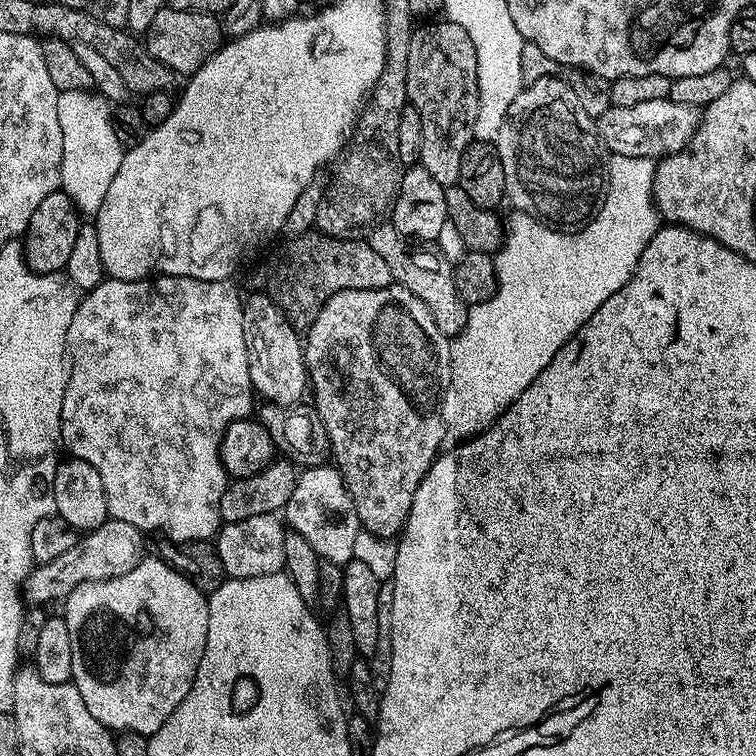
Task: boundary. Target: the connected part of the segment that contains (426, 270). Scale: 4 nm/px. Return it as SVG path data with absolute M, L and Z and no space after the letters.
M385 224L380 230L371 232L369 231L366 236L368 245L386 261L386 266L390 266L393 281L422 298L434 322L438 322L438 330L442 330L446 338L455 338L466 326L469 305L460 297L454 286L453 265L436 254L427 256L424 252L408 252L409 241L389 225Z

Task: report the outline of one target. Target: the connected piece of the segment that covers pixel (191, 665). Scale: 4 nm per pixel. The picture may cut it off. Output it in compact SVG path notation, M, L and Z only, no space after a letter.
M145 558L130 570L130 574L122 574L118 578L110 578L102 582L86 582L78 586L65 596L62 601L62 615L66 622L66 630L70 630L70 651L74 653L74 666L72 667L71 683L76 685L78 694L82 694L82 702L86 702L86 710L102 722L102 726L113 733L133 732L143 736L153 736L170 714L178 710L182 698L190 694L190 686L198 674L198 666L202 662L202 654L206 650L206 634L208 633L208 596L194 586L194 582L187 580L181 572L159 558Z

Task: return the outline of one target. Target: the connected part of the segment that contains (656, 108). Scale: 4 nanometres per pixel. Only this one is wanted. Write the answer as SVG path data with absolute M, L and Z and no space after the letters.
M655 100L638 106L609 106L599 113L596 128L600 132L601 144L613 156L663 158L681 152L692 141L701 115L701 109L682 106L682 102Z

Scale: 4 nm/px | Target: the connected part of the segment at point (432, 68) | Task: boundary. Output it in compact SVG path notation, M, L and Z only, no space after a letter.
M447 18L441 19L441 24L428 24L432 22L424 22L424 24L415 29L412 33L412 37L410 38L410 54L406 58L406 90L408 91L408 104L414 110L418 110L418 116L422 118L422 150L420 151L420 159L418 161L419 167L425 168L426 170L430 170L430 174L433 175L434 180L439 184L443 184L445 186L457 183L460 178L460 167L462 166L462 154L466 154L466 150L468 149L469 144L472 143L474 139L474 118L478 118L478 58L476 57L476 51L474 50L474 43L470 42L470 38L466 34L466 30L462 29L462 27L452 24Z

